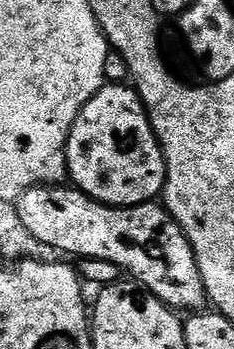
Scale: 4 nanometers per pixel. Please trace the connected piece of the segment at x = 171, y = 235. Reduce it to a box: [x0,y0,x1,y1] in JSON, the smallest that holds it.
[17,184,208,311]

